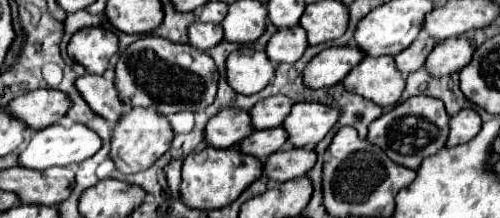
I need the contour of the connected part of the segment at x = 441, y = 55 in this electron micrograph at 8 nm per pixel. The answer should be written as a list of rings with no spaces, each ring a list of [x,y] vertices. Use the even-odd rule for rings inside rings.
[[[468,37],[446,39],[432,49],[430,57],[426,59],[426,69],[434,77],[450,75],[454,71],[460,71],[466,63],[470,63],[472,53],[474,53],[474,45]]]

